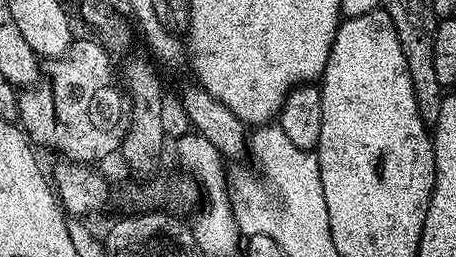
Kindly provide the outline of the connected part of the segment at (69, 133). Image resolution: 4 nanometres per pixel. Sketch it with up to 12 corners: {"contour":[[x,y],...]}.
{"contour":[[78,37],[20,91],[30,143],[101,164],[127,102],[110,51]]}

